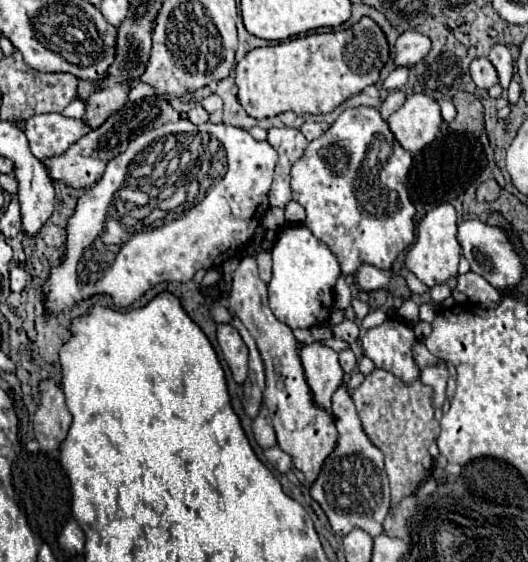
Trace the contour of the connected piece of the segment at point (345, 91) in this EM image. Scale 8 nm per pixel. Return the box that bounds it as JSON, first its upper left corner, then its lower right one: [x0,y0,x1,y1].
[237,17,389,119]

